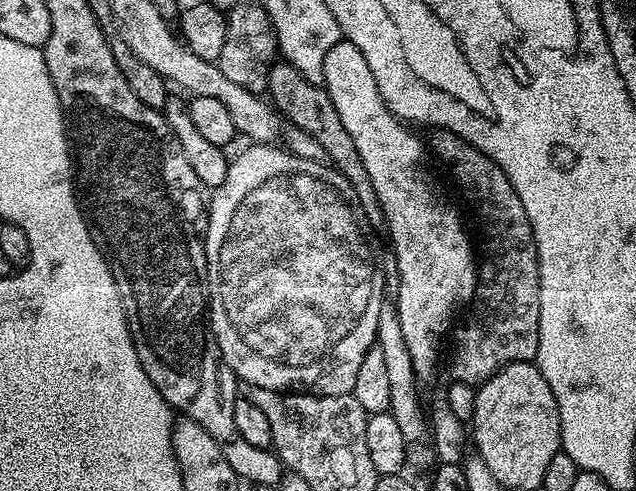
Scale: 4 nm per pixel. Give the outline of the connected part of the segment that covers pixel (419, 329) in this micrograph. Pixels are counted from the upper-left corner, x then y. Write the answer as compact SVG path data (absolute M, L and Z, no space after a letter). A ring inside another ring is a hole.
M345 39L336 43L336 47L332 47L332 51L328 51L328 55L324 55L324 79L322 85L326 94L332 99L332 107L336 107L337 113L340 115L340 123L344 123L344 128L348 130L348 136L351 137L356 152L360 155L360 160L364 162L364 168L368 170L368 176L372 179L372 187L376 190L376 199L380 199L380 207L384 211L384 221L390 232L388 242L389 248L394 248L393 268L400 271L400 291L396 295L398 313L400 319L400 330L404 333L405 346L408 347L408 353L412 357L412 367L415 368L415 375L419 382L425 383L434 377L434 372L438 369L438 356L442 353L442 340L451 332L452 326L455 324L454 316L458 313L458 308L469 306L474 300L476 290L480 285L480 273L476 268L474 270L474 261L476 265L476 253L470 250L470 241L466 238L466 229L462 226L462 221L458 218L458 213L454 209L446 209L444 202L438 198L438 193L434 190L434 185L430 182L430 173L426 170L426 153L428 157L428 149L422 141L413 133L415 130L409 124L403 123L395 113L386 105L386 101L380 95L380 87L376 87L376 79L372 75L372 70L368 68L368 59L364 55L360 55L360 47L356 47L351 41Z

